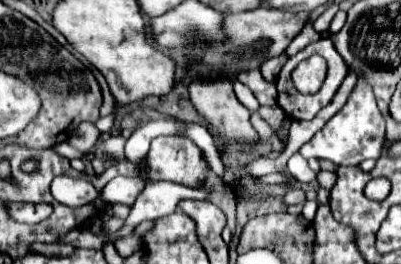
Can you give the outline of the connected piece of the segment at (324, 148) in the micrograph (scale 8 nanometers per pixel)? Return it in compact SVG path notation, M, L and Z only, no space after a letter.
M359 78L347 104L323 126L323 130L319 130L307 144L301 146L299 154L307 160L309 158L331 160L335 166L357 166L369 158L377 160L383 152L383 144L385 144L385 120L377 108L371 86L367 86L367 82Z

